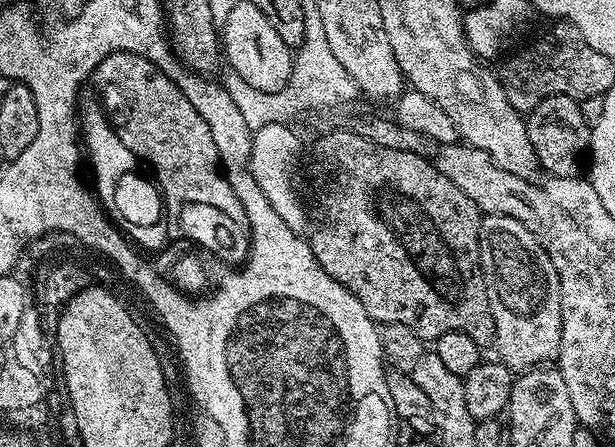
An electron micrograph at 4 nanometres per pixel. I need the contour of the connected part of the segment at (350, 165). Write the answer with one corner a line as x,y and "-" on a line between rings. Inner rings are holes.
355,130
328,132
325,136
318,137
316,145
312,148
312,204
310,200
308,208
310,227
306,233
306,242
312,247
314,258
322,266
322,270
326,270
326,274
330,274
334,282
346,286
346,290
350,290
350,294
354,294
354,298
362,302
366,314
370,319
375,320
377,325
410,326
410,330
414,330
414,334
418,334
418,338
426,342
435,342
442,334
461,332
467,334
469,338
474,338
474,342
478,342
478,346
484,350
495,345
496,331
494,314
490,314
490,302
486,298
484,275
480,269
482,213
479,206
470,198
466,198
466,194
462,194
462,190
458,190
458,186
454,186
454,182
450,182
450,178
446,178
446,174
439,172
435,163
429,157
427,160
426,157
427,155
418,152
386,150
386,146
378,146
370,142
370,138
358,135

